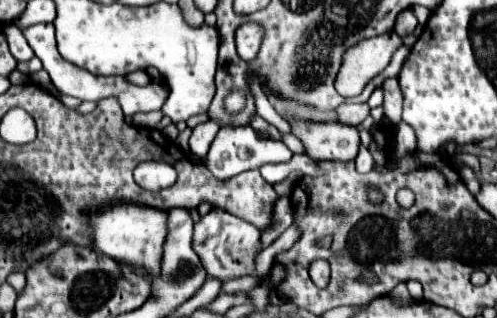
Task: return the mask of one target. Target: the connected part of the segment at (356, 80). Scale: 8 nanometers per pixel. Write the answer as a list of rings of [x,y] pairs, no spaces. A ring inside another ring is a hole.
[[[394,31],[358,43],[344,55],[340,75],[336,77],[336,91],[342,97],[356,97],[364,85],[378,75],[390,62],[392,53],[400,47],[400,37]]]

